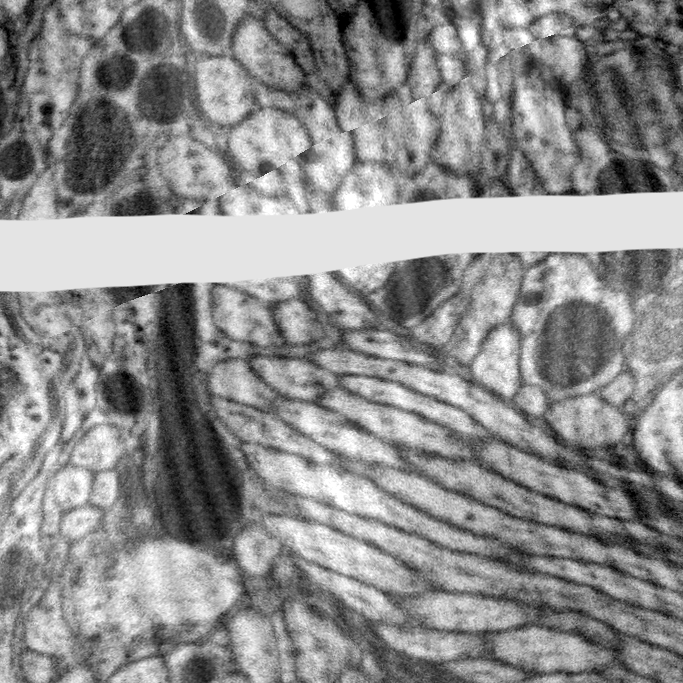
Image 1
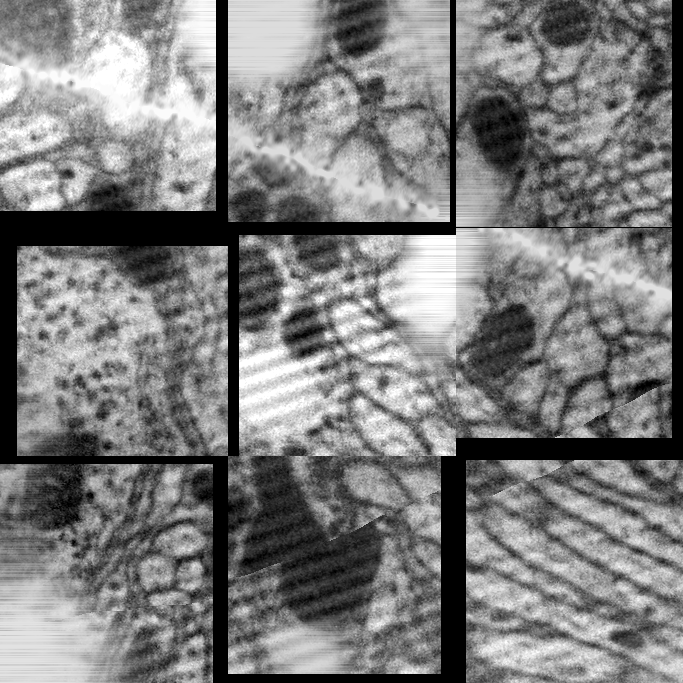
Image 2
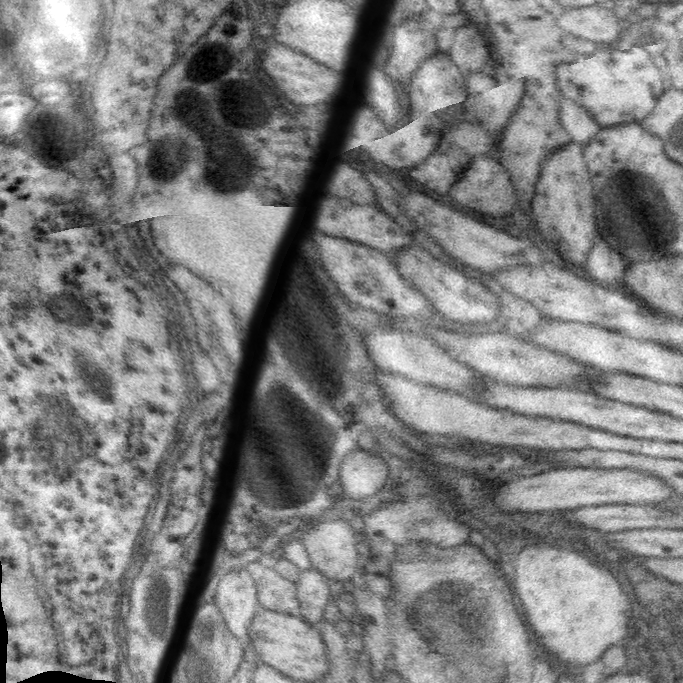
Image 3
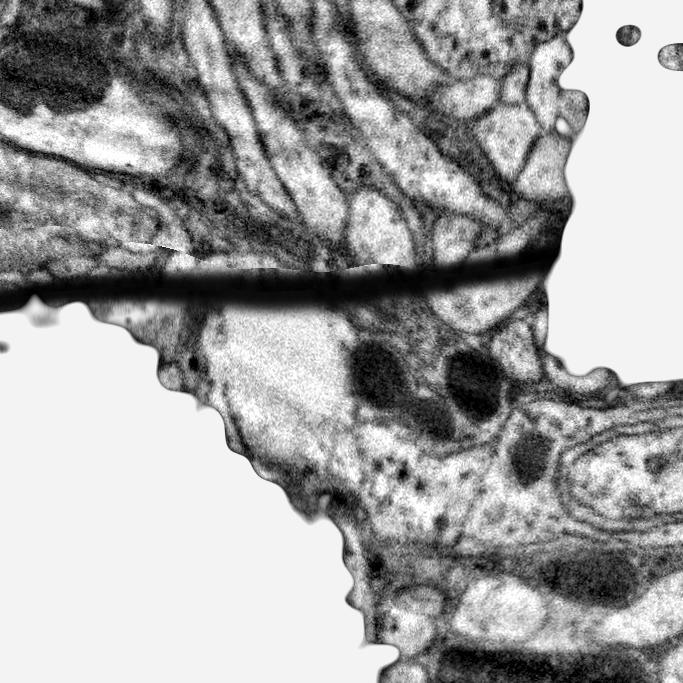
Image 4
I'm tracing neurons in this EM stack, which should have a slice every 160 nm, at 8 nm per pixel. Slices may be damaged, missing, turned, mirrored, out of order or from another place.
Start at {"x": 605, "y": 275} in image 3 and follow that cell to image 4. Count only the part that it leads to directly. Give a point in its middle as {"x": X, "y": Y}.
{"x": 466, "y": 98}

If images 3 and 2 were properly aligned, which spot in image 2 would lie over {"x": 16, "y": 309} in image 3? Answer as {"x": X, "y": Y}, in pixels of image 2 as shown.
{"x": 44, "y": 448}

